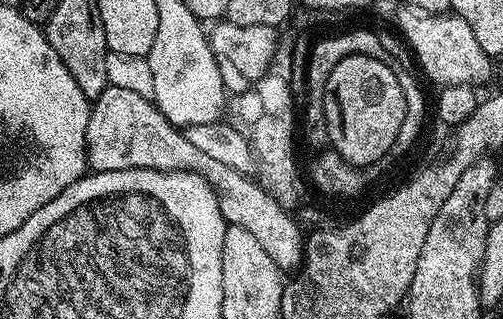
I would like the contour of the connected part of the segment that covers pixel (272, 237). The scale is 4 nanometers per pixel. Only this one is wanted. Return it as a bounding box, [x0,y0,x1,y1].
[86,86,304,273]

